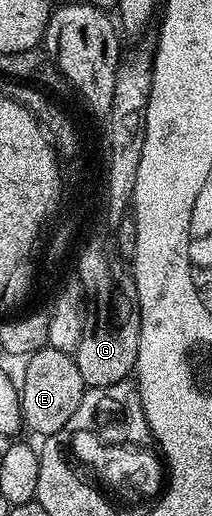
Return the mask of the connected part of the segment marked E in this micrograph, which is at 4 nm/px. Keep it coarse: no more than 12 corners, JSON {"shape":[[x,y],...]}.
{"shape":[[37,349],[18,387],[23,424],[68,429],[84,380],[71,353]]}

